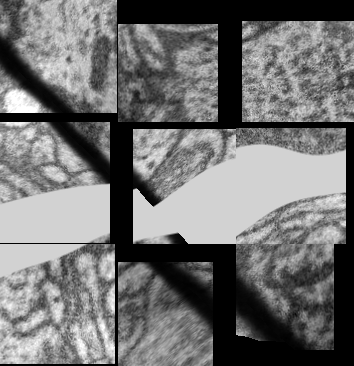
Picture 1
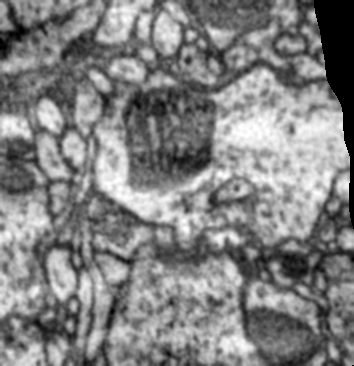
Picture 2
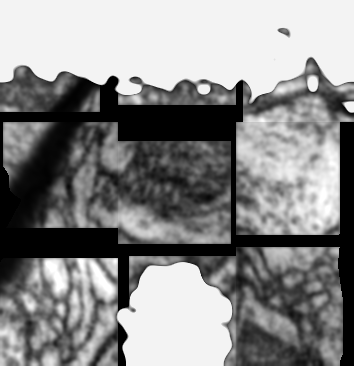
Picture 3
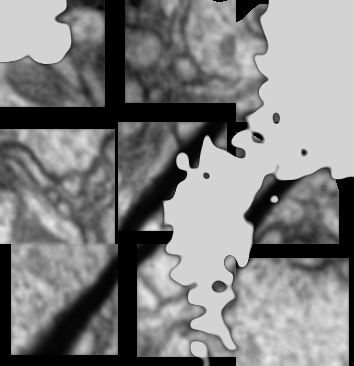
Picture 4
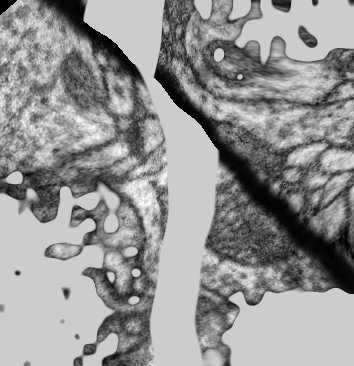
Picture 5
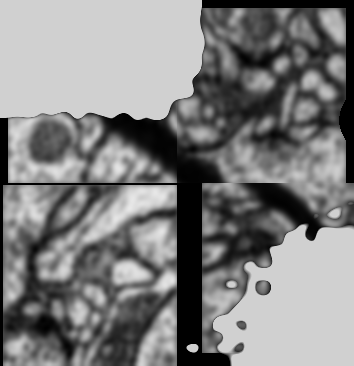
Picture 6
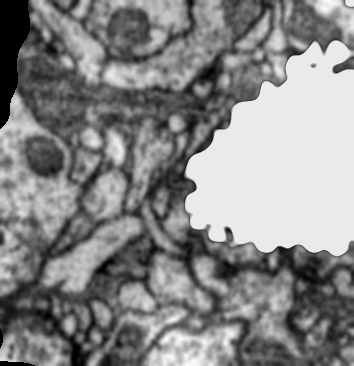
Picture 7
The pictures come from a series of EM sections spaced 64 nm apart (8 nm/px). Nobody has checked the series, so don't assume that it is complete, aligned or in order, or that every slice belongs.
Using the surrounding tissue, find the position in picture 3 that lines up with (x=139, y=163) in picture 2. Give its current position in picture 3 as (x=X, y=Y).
(x=143, y=161)

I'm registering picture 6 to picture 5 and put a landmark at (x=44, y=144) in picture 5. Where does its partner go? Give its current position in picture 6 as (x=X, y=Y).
(x=40, y=215)

